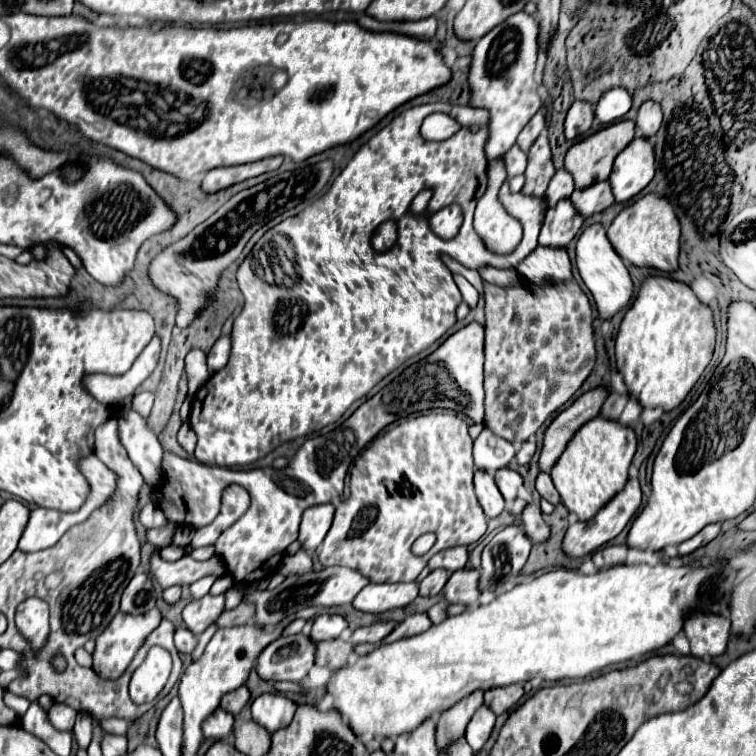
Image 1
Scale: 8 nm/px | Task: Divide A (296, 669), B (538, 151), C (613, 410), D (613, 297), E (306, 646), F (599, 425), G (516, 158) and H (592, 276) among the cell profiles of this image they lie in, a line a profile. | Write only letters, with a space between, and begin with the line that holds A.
A E
B
C
D H
F
G

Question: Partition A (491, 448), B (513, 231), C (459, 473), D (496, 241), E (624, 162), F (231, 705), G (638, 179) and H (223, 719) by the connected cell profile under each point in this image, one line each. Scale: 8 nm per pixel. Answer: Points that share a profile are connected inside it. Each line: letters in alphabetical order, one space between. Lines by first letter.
A
B D
C
E G
F
H

